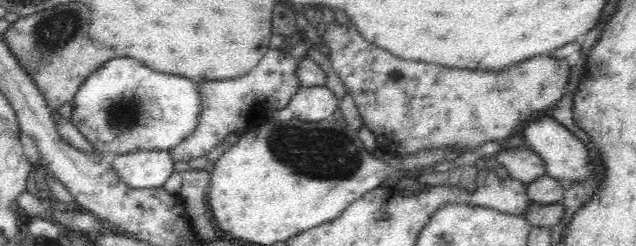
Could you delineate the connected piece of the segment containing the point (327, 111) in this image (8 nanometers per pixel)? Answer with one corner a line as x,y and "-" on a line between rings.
325,85
299,87
288,107
295,118
305,122
319,122
339,114
339,98

